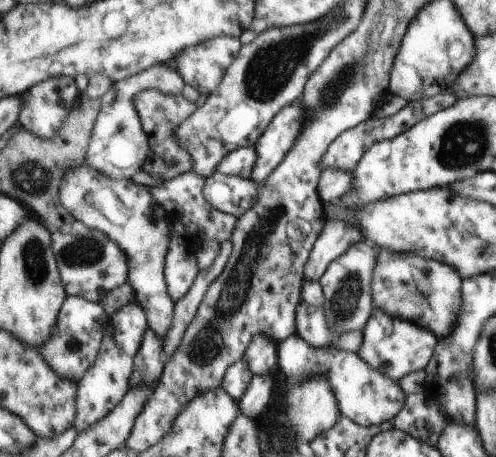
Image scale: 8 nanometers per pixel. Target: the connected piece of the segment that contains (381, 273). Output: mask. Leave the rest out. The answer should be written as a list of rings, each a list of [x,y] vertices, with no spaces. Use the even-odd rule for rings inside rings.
[[[376,248],[378,251],[376,274],[373,275],[373,305],[382,312],[390,313],[390,316],[400,316],[404,320],[412,320],[414,324],[422,325],[422,328],[430,329],[430,332],[442,340],[454,332],[454,326],[458,324],[458,314],[462,312],[462,287],[464,280],[458,274],[456,268],[450,264],[438,262],[438,260],[426,260],[425,257],[410,252],[388,252],[384,248]]]

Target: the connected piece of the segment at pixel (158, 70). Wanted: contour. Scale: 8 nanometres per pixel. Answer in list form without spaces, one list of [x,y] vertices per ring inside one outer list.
[[[167,63],[157,64],[148,70],[139,72],[129,79],[113,82],[110,90],[100,97],[101,114],[98,115],[97,124],[93,128],[93,136],[85,164],[90,168],[98,168],[114,179],[131,179],[134,174],[142,172],[144,162],[150,156],[150,142],[142,130],[140,117],[134,103],[136,95],[143,90],[160,90],[164,94],[183,94],[185,82],[176,72],[176,69]]]

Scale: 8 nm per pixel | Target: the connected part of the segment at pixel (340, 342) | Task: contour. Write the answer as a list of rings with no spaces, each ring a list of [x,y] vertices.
[[[316,280],[305,282],[301,287],[296,323],[296,334],[314,348],[332,347],[357,353],[363,341],[363,332],[336,334],[326,324],[324,294],[320,282],[316,282]]]

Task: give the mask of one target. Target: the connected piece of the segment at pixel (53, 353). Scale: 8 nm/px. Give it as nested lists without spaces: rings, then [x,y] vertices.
[[[69,295],[61,307],[60,318],[57,319],[56,330],[50,336],[50,341],[39,349],[41,356],[60,376],[70,376],[72,380],[79,381],[98,356],[109,317],[100,303]]]

